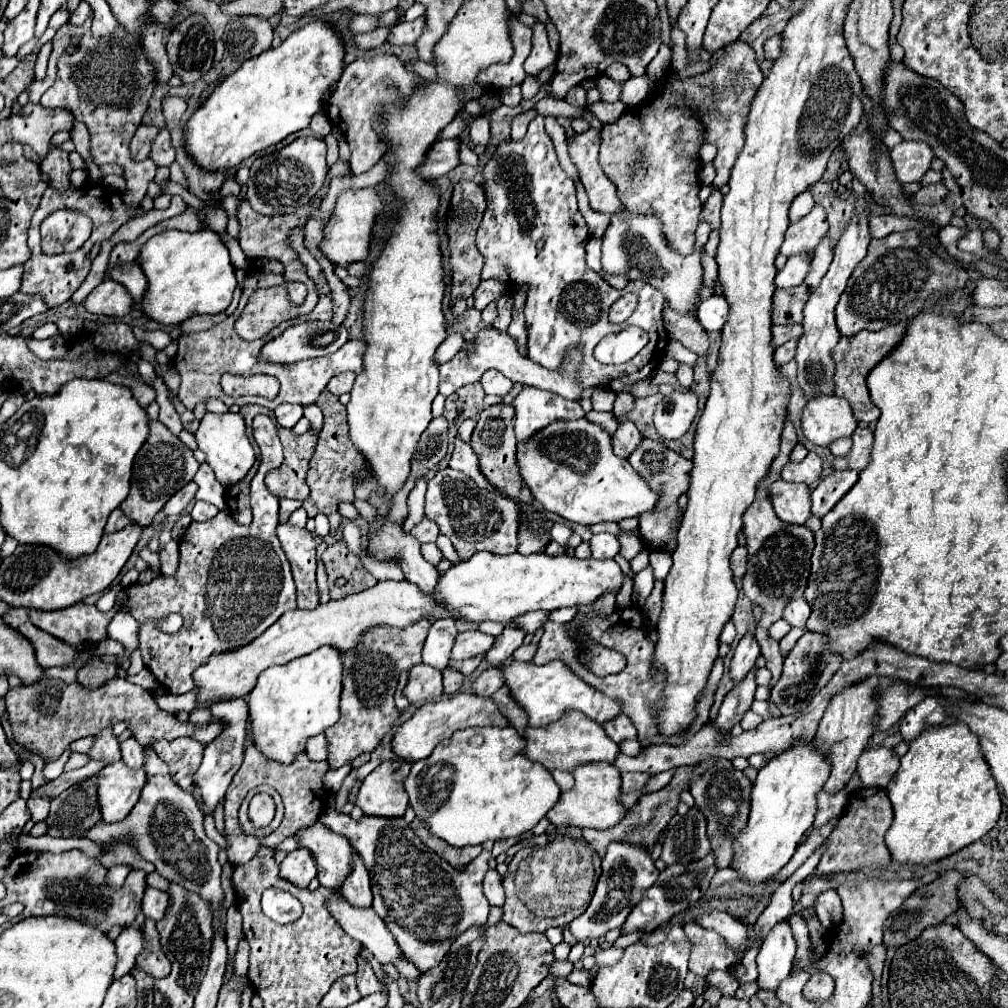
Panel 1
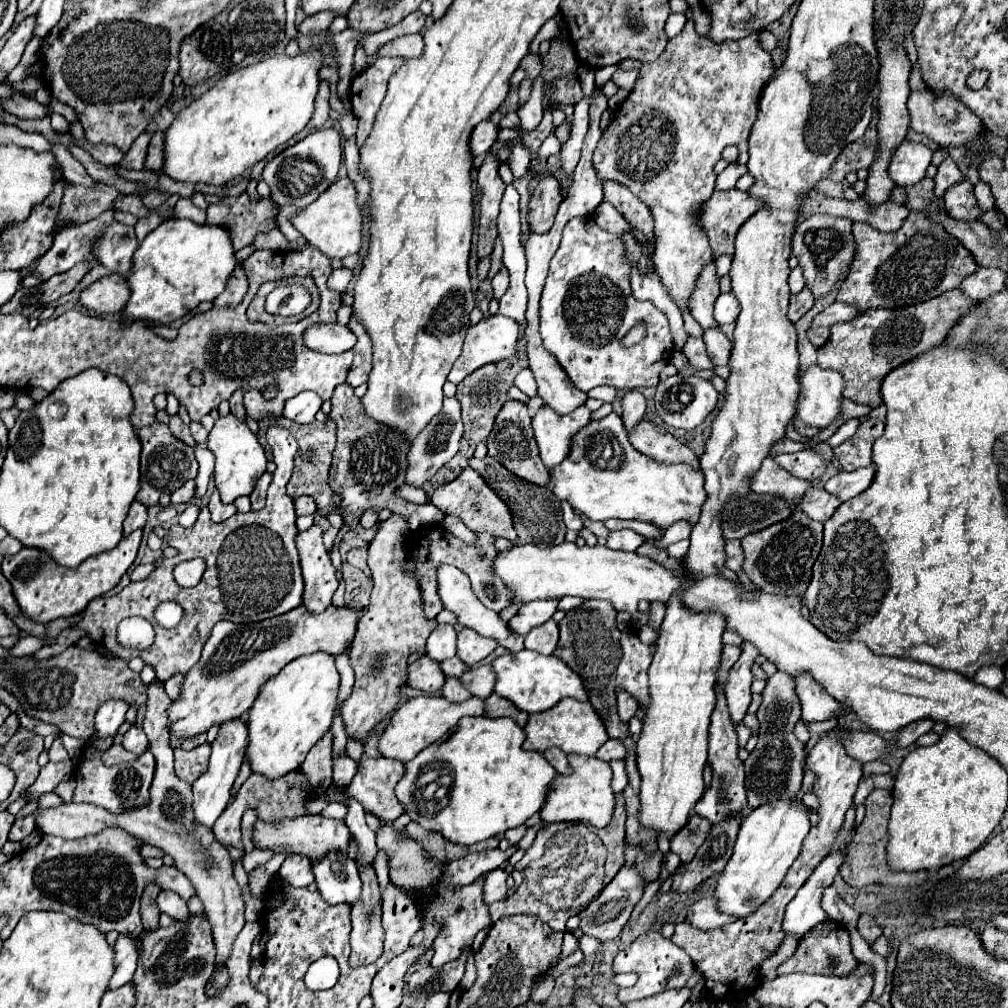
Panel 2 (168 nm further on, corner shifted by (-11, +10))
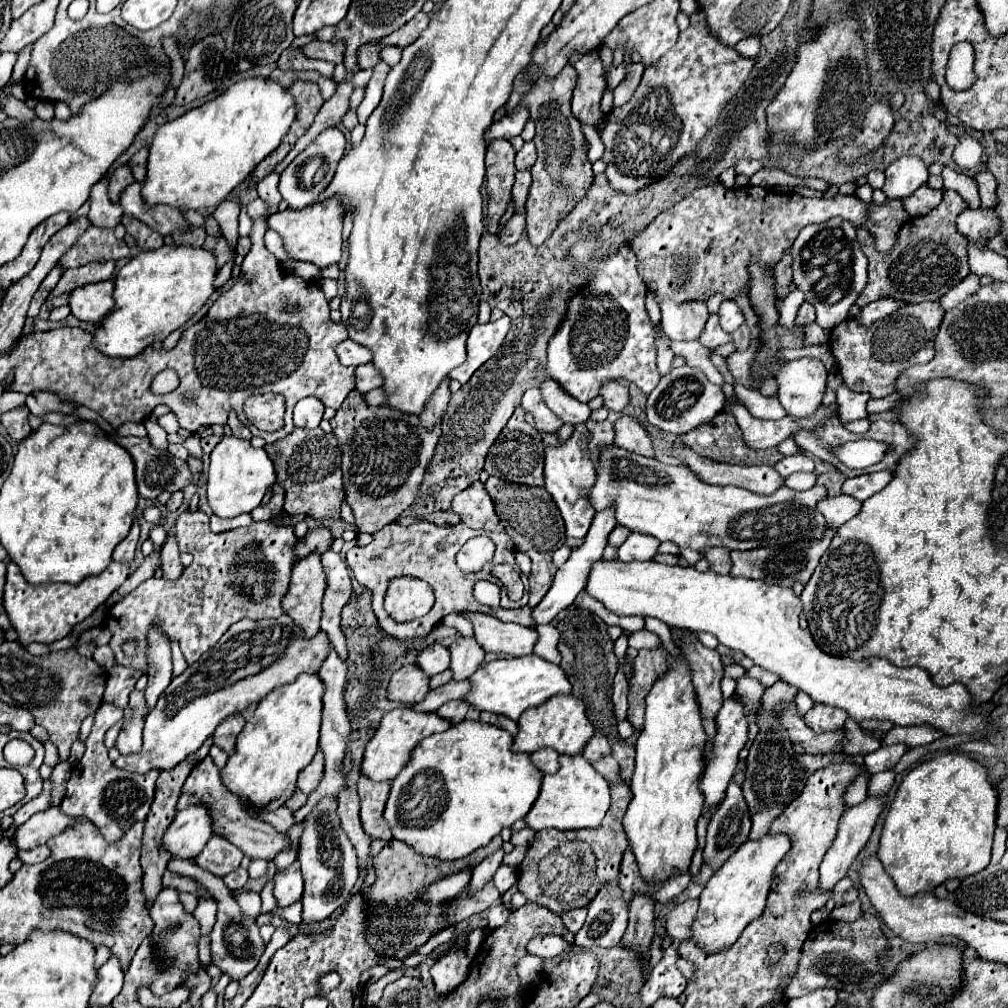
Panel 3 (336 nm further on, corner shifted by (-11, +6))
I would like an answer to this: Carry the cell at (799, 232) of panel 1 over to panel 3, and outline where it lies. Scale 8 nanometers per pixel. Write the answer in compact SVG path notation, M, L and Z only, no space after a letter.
M843 219L805 227L793 243L793 283L805 293L805 301L815 305L817 323L833 329L847 319L849 307L859 297L867 279L867 257L857 243L855 227Z

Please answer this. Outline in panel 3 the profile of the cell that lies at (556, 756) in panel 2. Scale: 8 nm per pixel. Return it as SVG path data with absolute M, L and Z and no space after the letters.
M539 749L539 751L531 753L531 761L543 773L557 773L559 771L559 753L555 753L555 749Z

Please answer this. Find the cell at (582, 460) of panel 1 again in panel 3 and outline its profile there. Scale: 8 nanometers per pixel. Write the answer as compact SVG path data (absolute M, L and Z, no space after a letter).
M609 445L599 449L599 467L595 485L589 489L587 499L595 511L613 507L619 525L641 531L641 519L645 521L645 535L653 535L659 541L673 541L679 547L691 547L703 551L707 547L727 547L727 549L755 549L759 545L785 545L797 541L799 537L821 537L825 531L823 515L817 511L819 497L825 497L825 487L815 485L809 491L793 491L781 487L771 495L755 495L741 487L719 487L703 483L687 465L665 465L653 457L641 457L623 447Z

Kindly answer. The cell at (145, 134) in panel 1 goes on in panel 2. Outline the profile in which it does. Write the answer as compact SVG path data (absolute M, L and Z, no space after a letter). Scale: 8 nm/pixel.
M141 133L141 135L137 137L137 141L131 145L131 149L125 153L125 157L121 159L119 167L123 167L123 169L143 169L149 139L151 139L149 133Z

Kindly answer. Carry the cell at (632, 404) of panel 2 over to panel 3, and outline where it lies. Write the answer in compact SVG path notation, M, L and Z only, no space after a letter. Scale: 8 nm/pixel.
M607 383L603 387L603 393L599 393L605 401L605 407L611 409L611 411L617 411L617 413L623 413L625 407L631 403L631 395L629 395L629 389L621 383Z

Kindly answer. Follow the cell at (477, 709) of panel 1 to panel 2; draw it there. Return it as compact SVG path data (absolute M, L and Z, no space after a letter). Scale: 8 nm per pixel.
M421 695L421 697L409 699L407 703L397 707L395 713L391 715L385 731L379 737L377 751L379 751L381 757L395 759L395 761L401 761L401 763L409 763L419 751L423 751L425 747L429 747L431 743L441 739L451 727L455 727L461 717L483 715L483 709L485 709L485 705L477 697L471 697L463 703L449 703L441 695L429 695L429 697Z

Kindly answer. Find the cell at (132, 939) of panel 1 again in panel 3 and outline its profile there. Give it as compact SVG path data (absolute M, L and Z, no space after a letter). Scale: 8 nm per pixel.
M111 955L109 961L99 969L99 983L95 985L89 1005L111 1005L111 1001L123 987L123 979L125 973L119 965L119 957Z

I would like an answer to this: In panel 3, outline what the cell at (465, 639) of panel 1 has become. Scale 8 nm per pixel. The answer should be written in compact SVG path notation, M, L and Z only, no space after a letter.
M457 637L451 645L451 671L453 679L469 679L485 659L481 645L473 637Z

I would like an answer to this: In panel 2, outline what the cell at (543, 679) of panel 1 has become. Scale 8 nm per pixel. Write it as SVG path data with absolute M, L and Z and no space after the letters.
M523 649L519 653L507 653L503 657L493 659L491 669L497 675L493 691L503 699L513 701L513 705L517 705L517 709L525 713L539 713L539 711L551 709L565 697L587 701L583 681L577 677L577 673L573 673L567 665L563 665L563 661L559 661L553 655L547 657L547 655Z

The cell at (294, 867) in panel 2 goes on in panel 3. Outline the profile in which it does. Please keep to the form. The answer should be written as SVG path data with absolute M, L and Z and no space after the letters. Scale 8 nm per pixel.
M295 861L291 867L287 867L283 873L275 877L275 897L277 905L285 907L295 901L299 901L303 895L303 877L299 873L299 863Z

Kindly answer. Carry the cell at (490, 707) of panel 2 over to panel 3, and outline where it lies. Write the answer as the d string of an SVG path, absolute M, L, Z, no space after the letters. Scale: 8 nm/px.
M483 711L483 713L481 713L481 721L491 723L491 725L495 725L495 727L501 727L501 729L513 733L513 735L519 731L517 721L513 721L513 719L509 719L509 717L503 717L503 715L497 715L497 713L487 713L487 711Z

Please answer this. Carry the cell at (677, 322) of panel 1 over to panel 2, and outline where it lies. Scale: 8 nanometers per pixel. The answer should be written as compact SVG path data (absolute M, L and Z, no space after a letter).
M707 329L703 335L707 353L715 365L727 365L731 355L731 341L719 329Z

